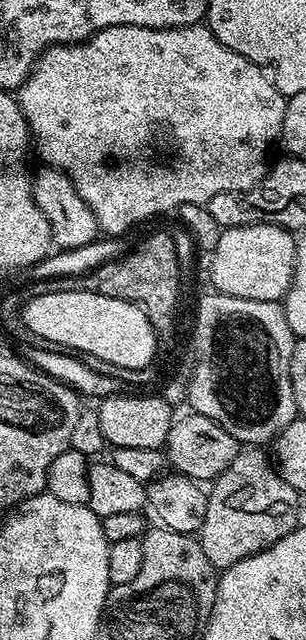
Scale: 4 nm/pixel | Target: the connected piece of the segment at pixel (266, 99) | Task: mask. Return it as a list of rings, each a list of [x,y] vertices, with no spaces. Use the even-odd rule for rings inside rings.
[[[117,25],[109,29],[101,29],[96,35],[91,35],[88,39],[81,43],[73,43],[70,45],[56,45],[48,47],[46,51],[40,55],[35,63],[35,68],[29,73],[29,77],[17,88],[17,98],[19,108],[27,122],[27,130],[30,138],[33,140],[33,147],[39,150],[39,155],[43,158],[42,162],[49,167],[55,167],[59,171],[64,171],[69,177],[69,181],[73,181],[73,185],[77,189],[77,193],[81,193],[81,197],[85,201],[85,205],[89,205],[89,209],[93,209],[93,217],[97,217],[97,225],[100,232],[107,237],[123,237],[126,231],[130,229],[134,223],[143,223],[146,219],[151,219],[154,215],[163,215],[166,211],[174,212],[181,205],[186,203],[201,203],[206,205],[213,197],[217,197],[217,193],[229,193],[234,191],[247,191],[250,187],[255,187],[262,181],[269,170],[269,162],[267,163],[267,150],[271,147],[271,142],[279,139],[279,131],[283,128],[283,118],[285,117],[285,109],[287,108],[287,99],[278,89],[276,89],[270,81],[265,77],[265,73],[257,65],[253,65],[245,57],[241,57],[241,53],[233,53],[233,49],[229,49],[225,45],[221,45],[221,41],[211,32],[211,28],[206,25],[196,25],[194,27],[142,27],[141,25]]]

